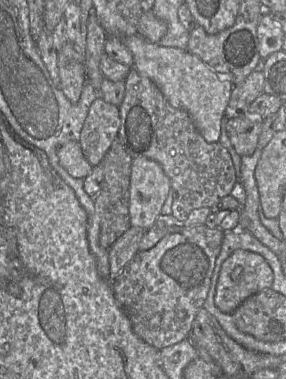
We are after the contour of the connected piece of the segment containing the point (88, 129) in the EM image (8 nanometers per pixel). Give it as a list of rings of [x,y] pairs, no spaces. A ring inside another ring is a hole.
[[[98,96],[89,108],[78,142],[93,167],[100,164],[117,138],[120,124],[119,107]]]

